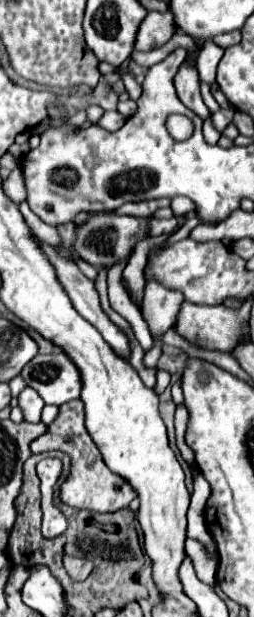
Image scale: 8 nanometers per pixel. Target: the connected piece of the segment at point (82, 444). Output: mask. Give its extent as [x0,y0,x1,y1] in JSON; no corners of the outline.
[31,399,137,513]

